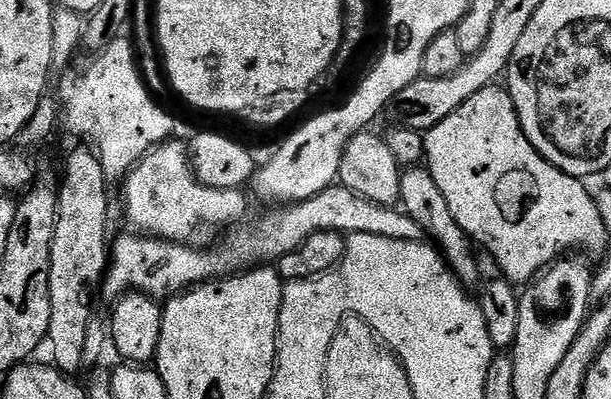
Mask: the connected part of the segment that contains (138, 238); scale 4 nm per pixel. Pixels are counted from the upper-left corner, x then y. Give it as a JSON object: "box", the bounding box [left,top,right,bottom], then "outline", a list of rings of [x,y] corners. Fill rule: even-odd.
{"box":[103,185,423,301],"outline":[[[340,185],[323,189],[323,193],[315,193],[315,197],[311,197],[302,203],[284,206],[280,211],[282,212],[275,216],[274,219],[263,220],[254,231],[230,230],[226,234],[230,235],[226,237],[225,243],[218,245],[217,251],[207,251],[211,249],[202,249],[197,245],[170,243],[164,239],[146,237],[141,233],[128,233],[129,235],[121,235],[118,239],[116,236],[111,243],[111,266],[105,273],[103,291],[113,295],[112,297],[121,297],[126,293],[140,293],[146,297],[152,297],[161,301],[166,297],[179,295],[186,289],[192,289],[199,283],[207,283],[216,280],[218,277],[228,277],[238,269],[248,268],[254,261],[277,259],[280,255],[291,254],[292,251],[293,254],[300,252],[305,242],[313,234],[319,234],[321,231],[336,232],[342,237],[370,235],[371,237],[402,239],[412,243],[420,243],[423,239],[419,225],[415,225],[415,221],[411,221],[411,217],[405,214],[404,211],[396,206],[384,207],[375,201],[367,201],[367,197],[359,197],[359,193],[355,193],[351,189]]]}

